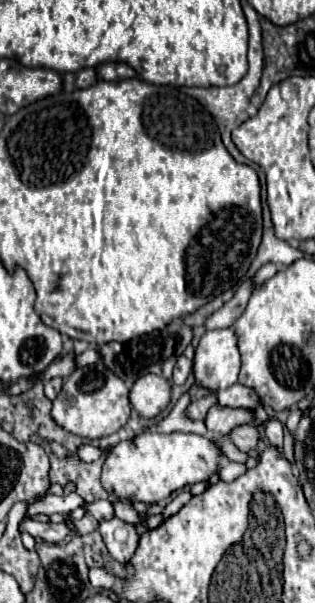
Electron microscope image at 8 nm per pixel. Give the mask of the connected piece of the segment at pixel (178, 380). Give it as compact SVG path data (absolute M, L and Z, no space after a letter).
M184 355L178 357L176 367L174 367L174 377L172 377L174 385L184 385L184 381L186 381L188 375L190 375L190 371L192 371L192 361L188 361Z

